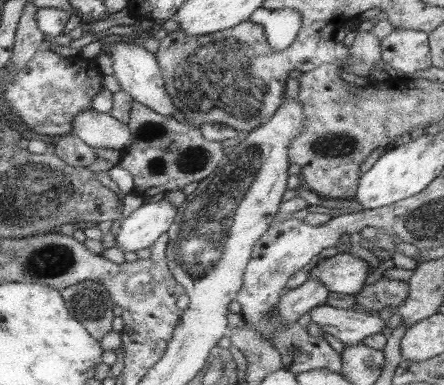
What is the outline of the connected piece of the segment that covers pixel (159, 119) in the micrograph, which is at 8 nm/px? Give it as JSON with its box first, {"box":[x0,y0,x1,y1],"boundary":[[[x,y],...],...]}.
{"box":[118,101,226,199],"boundary":[[[132,101],[128,117],[128,129],[134,135],[134,147],[122,151],[118,167],[126,169],[134,177],[134,195],[138,197],[148,199],[156,193],[182,191],[182,187],[188,183],[200,183],[226,157],[218,141],[208,141],[200,129],[190,123],[180,123],[172,117],[158,115],[136,101]]]}

